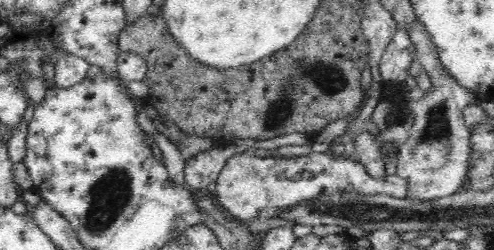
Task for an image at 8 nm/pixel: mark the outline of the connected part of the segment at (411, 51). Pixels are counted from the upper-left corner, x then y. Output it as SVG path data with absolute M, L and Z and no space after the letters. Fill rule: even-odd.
M399 28L380 58L379 71L384 84L402 84L415 55L415 46L411 43L408 32Z

